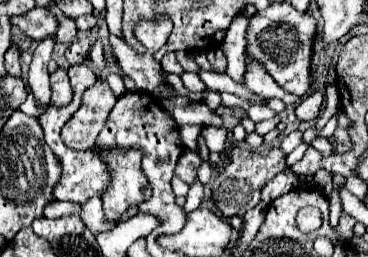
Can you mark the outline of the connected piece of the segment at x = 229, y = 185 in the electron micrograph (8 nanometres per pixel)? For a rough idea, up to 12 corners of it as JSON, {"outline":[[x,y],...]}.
{"outline":[[234,145],[212,181],[224,217],[260,203],[260,189],[286,169],[284,153]]}

